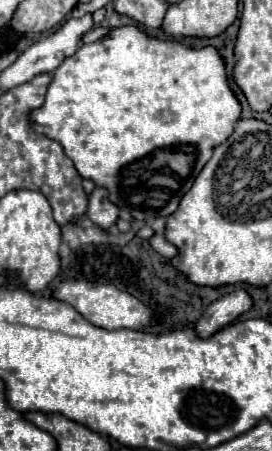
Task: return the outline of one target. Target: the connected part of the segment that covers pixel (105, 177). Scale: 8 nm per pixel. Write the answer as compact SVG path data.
M129 24L129 26L119 26L111 30L109 38L103 38L99 42L93 44L83 44L75 56L69 56L67 60L63 60L63 64L53 72L53 80L47 88L45 94L45 102L41 108L35 108L29 112L29 120L31 120L31 128L47 138L57 140L65 154L73 160L75 170L79 172L81 178L93 180L95 186L105 188L109 192L109 200L117 206L117 208L129 208L131 216L135 220L149 220L149 218L167 218L171 216L183 194L191 188L191 184L195 182L197 174L201 172L203 164L207 164L207 160L213 154L213 148L219 146L223 140L227 140L227 136L231 134L231 128L235 126L235 122L241 116L241 104L235 98L235 94L231 92L229 84L227 84L227 76L225 76L225 64L221 60L221 56L217 54L217 50L213 46L205 46L199 50L191 50L185 44L179 44L175 40L167 40L161 36L149 36L147 32L143 32L139 26Z

